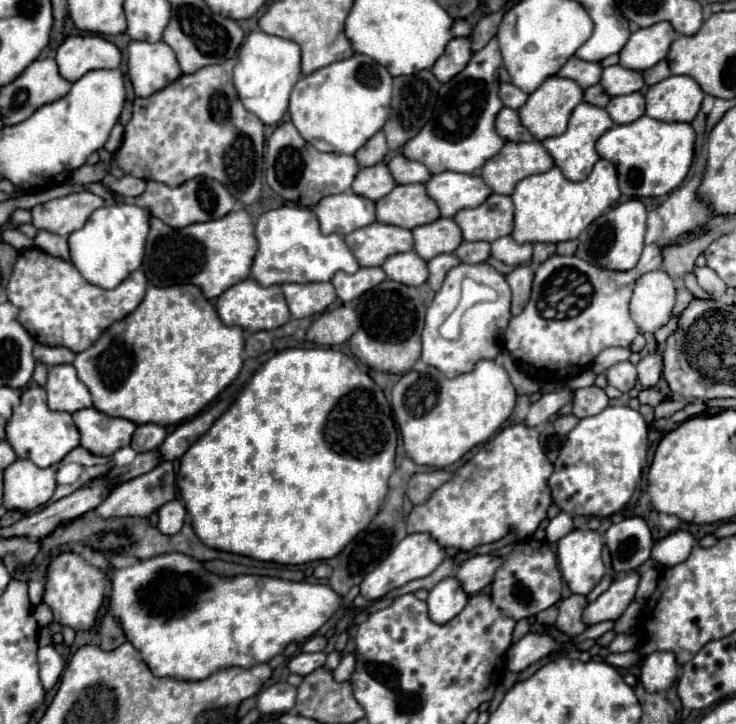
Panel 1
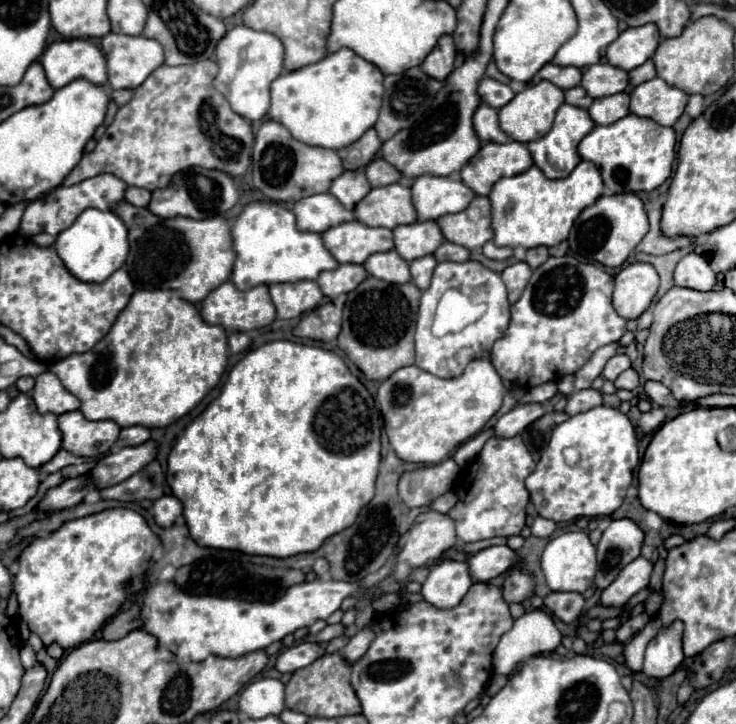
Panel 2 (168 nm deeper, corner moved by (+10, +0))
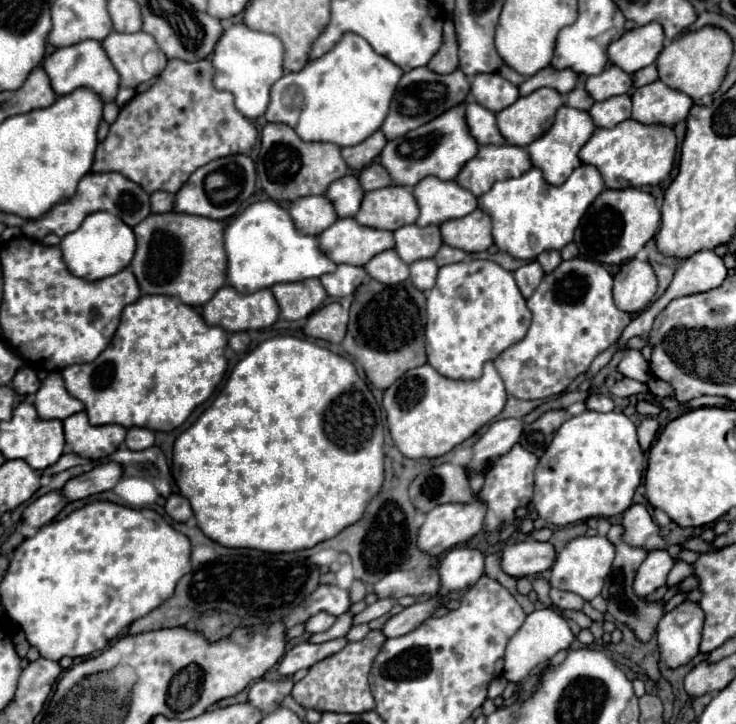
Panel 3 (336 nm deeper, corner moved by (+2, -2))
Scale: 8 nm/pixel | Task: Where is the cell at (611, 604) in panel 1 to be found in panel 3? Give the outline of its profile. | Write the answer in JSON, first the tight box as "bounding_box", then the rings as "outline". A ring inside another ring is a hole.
{"bounding_box":[634,551,674,597],"outline":[[[650,551],[634,579],[636,595],[646,597],[654,593],[658,587],[662,587],[666,583],[666,575],[672,569],[672,565],[674,559],[666,551]]]}

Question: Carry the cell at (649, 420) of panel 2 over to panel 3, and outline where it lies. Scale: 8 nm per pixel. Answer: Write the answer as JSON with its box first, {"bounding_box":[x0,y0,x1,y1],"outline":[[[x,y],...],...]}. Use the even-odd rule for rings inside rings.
{"bounding_box":[638,417,660,451],"outline":[[[652,417],[642,419],[642,423],[638,425],[638,439],[640,439],[640,447],[642,447],[644,451],[650,449],[652,441],[654,441],[654,437],[656,437],[656,433],[658,433],[658,429],[660,429],[660,423],[658,423],[656,419],[652,419]]]}

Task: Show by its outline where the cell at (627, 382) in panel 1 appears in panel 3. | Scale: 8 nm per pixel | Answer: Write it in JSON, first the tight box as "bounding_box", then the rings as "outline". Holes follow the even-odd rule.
{"bounding_box":[618,349,650,383],"outline":[[[634,349],[624,351],[624,357],[618,363],[618,371],[624,377],[630,377],[630,379],[636,379],[636,381],[642,381],[642,383],[646,383],[650,379],[648,361],[642,357],[640,351],[634,351]]]}

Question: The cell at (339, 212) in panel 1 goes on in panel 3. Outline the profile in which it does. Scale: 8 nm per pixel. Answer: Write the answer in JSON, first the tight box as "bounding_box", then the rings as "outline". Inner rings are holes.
{"bounding_box":[290,197,338,235],"outline":[[[300,197],[292,203],[290,215],[296,223],[296,229],[306,235],[320,235],[324,227],[330,227],[338,215],[332,203],[322,197]]]}

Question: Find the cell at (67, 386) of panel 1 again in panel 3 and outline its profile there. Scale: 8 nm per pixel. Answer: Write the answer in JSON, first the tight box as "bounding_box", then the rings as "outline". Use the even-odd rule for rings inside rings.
{"bounding_box":[34,373,84,419],"outline":[[[50,373],[36,393],[34,407],[42,419],[66,419],[84,411],[84,405],[68,395],[60,373]]]}

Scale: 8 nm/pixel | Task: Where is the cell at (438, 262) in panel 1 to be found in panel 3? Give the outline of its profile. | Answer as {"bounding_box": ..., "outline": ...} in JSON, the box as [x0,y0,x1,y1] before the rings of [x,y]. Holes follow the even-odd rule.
{"bounding_box":[410,259,438,291],"outline":[[[420,259],[410,265],[410,281],[420,291],[432,289],[436,285],[436,275],[438,275],[438,267],[434,259]]]}

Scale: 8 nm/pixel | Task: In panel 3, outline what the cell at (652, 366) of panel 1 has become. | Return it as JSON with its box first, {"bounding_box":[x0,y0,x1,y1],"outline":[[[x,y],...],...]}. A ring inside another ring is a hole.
{"bounding_box":[610,379,646,397],"outline":[[[622,379],[622,381],[616,381],[612,387],[610,387],[610,393],[612,395],[618,395],[618,397],[632,397],[632,395],[638,395],[646,389],[644,383],[640,381],[634,381],[634,379]]]}

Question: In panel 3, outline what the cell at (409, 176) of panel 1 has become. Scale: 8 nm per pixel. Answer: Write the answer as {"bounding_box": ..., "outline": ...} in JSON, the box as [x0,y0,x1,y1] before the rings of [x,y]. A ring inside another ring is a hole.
{"bounding_box":[360,163,392,191],"outline":[[[372,163],[360,171],[360,183],[362,183],[364,191],[374,191],[374,189],[382,189],[382,187],[392,185],[392,179],[380,163]]]}

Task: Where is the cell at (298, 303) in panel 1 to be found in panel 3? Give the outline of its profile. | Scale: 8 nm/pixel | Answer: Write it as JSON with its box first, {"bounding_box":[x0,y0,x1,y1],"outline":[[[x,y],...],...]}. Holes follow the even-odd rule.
{"bounding_box":[272,279,328,321],"outline":[[[320,279],[278,283],[272,287],[272,293],[280,305],[280,315],[288,321],[308,317],[312,311],[320,309],[328,297]]]}

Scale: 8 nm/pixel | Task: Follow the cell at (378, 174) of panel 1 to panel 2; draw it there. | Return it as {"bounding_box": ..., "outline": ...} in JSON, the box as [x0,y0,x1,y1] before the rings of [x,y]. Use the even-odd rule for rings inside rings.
{"bounding_box":[328,171,372,209],"outline":[[[344,171],[336,181],[332,181],[328,193],[334,195],[346,209],[354,209],[354,205],[368,195],[372,187],[362,171]]]}

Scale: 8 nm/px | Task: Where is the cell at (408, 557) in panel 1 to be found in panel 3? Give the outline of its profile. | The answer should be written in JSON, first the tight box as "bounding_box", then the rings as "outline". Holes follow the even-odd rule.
{"bounding_box":[416,501,486,557],"outline":[[[472,501],[472,503],[466,503],[466,505],[446,503],[446,505],[440,505],[440,507],[434,507],[432,511],[426,513],[426,521],[418,531],[418,543],[416,545],[424,553],[428,553],[432,557],[440,557],[448,549],[472,539],[482,529],[484,513],[486,513],[486,507],[480,501]]]}

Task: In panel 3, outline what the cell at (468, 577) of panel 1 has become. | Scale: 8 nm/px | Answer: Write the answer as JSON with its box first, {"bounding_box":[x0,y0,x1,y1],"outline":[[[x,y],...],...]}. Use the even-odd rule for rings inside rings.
{"bounding_box":[500,541,556,577],"outline":[[[522,541],[508,545],[500,555],[500,567],[504,573],[512,577],[536,575],[552,567],[556,551],[550,543],[538,541]]]}

